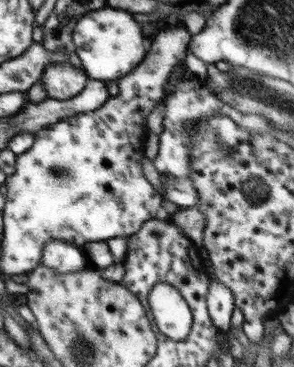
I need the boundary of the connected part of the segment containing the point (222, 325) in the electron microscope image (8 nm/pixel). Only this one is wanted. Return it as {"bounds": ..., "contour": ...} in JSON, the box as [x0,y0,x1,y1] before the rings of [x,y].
{"bounds":[207,278,235,332],"contour":[[[218,278],[211,279],[209,290],[207,293],[207,310],[214,322],[214,325],[222,332],[230,331],[230,319],[232,319],[232,311],[235,308],[235,299],[232,291],[223,283],[218,281]]]}

